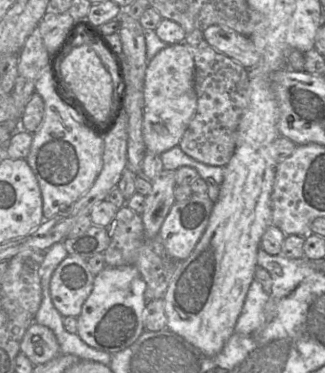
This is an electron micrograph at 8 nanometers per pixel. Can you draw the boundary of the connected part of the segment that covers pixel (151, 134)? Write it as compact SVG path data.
M186 43L168 45L147 63L142 134L147 151L161 155L178 146L197 109L194 57Z

